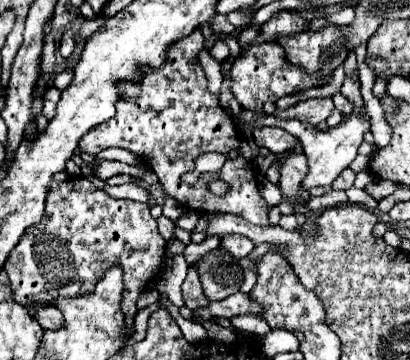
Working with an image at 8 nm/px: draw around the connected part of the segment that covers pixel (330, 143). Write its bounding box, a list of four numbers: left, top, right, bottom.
[246,106,370,188]

